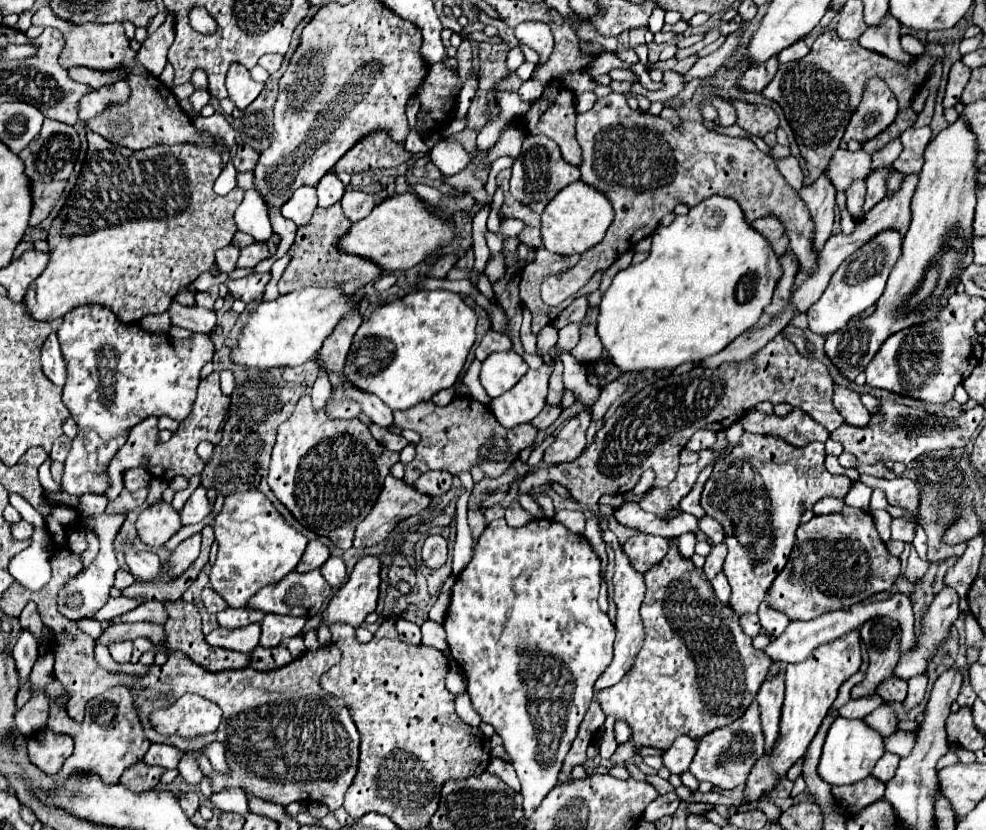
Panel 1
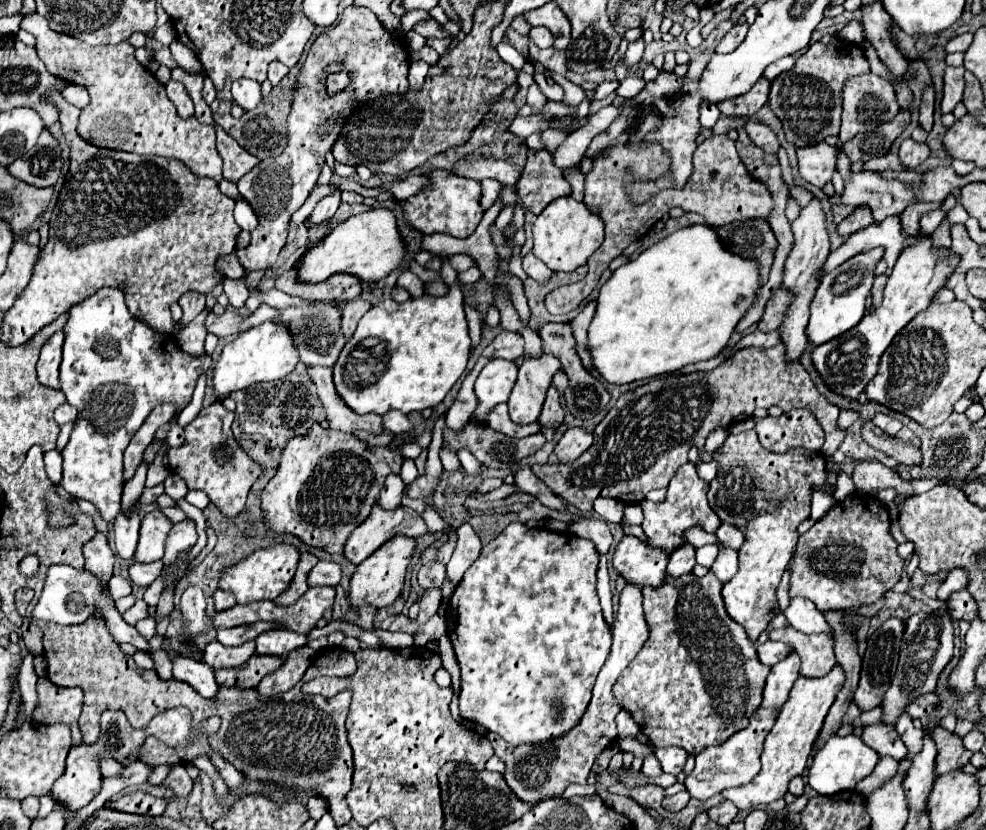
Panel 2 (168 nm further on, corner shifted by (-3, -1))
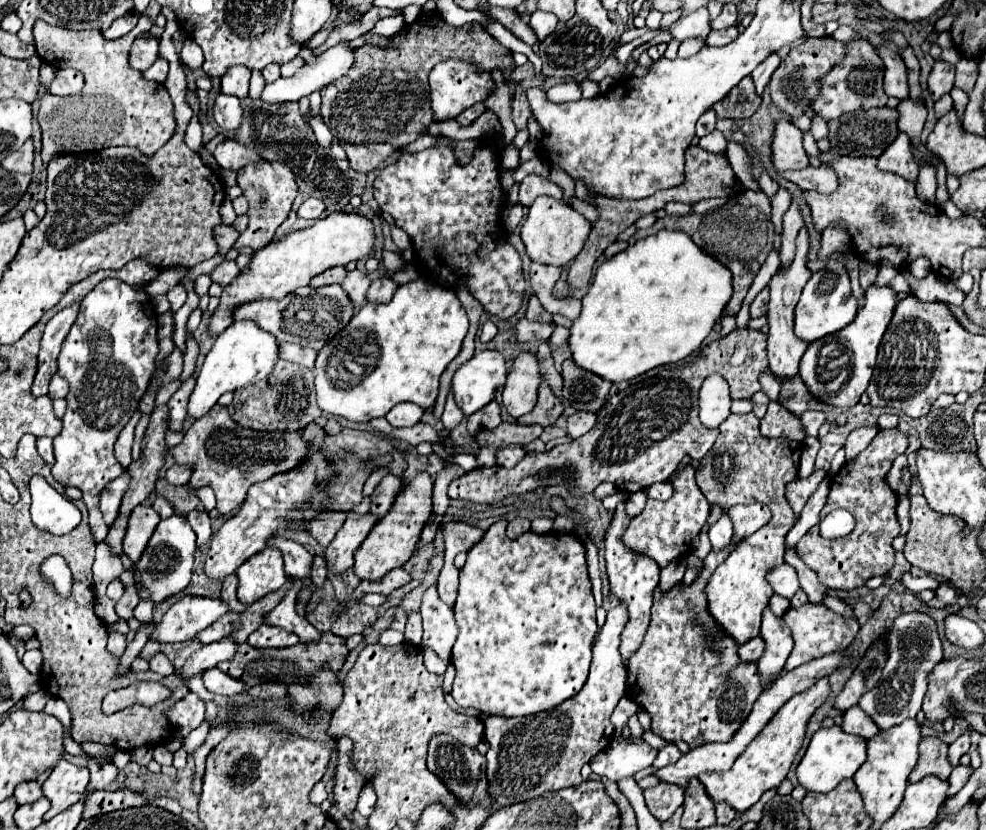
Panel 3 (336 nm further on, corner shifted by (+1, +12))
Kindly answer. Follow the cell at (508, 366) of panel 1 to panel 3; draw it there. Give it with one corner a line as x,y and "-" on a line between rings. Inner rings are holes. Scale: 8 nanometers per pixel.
497,351
475,353
453,375
451,391
457,407
469,417
493,401
499,387
505,385
505,359

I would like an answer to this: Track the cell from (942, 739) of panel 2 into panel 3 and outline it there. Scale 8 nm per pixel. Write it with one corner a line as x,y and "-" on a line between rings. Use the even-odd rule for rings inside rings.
925,737
919,743
919,761
909,775
909,783
921,781
925,775
935,775
939,779
947,779
951,773
951,765
947,761
947,745
937,737

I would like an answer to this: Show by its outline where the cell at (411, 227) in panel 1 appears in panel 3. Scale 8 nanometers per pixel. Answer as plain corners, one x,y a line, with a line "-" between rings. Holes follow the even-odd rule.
331,213
325,219
319,219
313,227
287,233
277,243
255,251
247,269
243,269
237,279
223,289
219,297
219,307
209,319
209,335
217,337
219,333
223,333
233,323
233,311
243,303
257,299
283,299
297,287
307,287
315,275
331,267
369,257
373,241
373,223
369,219
357,213

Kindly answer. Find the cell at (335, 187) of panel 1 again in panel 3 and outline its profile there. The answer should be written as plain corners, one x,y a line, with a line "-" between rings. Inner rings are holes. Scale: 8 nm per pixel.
311,197
311,199
307,199
307,201
299,207
297,215
299,215
301,219
319,219
319,217
323,215
323,211
325,211
323,201
321,201
321,199

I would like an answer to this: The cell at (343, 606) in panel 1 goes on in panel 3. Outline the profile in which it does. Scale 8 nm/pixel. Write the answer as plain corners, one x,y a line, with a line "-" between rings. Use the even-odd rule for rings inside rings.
419,473
413,481
409,481
401,487
389,513
377,521
377,527
373,527
373,531
369,531
365,543
361,543
359,551
355,553
353,569
359,579
377,581
391,569
403,567
409,561
409,557
419,541
421,529
425,527
425,523
429,521
429,515
431,515
431,489
433,489
433,479
429,477
429,473

